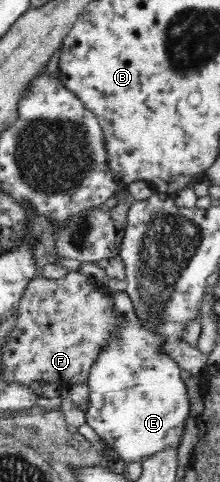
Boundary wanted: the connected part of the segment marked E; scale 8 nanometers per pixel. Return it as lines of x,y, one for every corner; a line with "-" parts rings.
116,291
113,295
114,306
112,312
116,316
122,316
122,324
118,326
117,334
114,334
110,346
96,359
92,365
87,382
89,386
90,408
85,412
87,424
103,438
109,448
117,452
119,458
126,462
142,462
144,456
150,456
152,452
158,452
160,448
166,448
170,444
181,444
183,429
186,419
191,412
191,404
187,396
187,387
180,376
181,368
178,363
164,355
164,351
158,349
165,341
162,336
149,332
140,319
136,317
136,309
132,305
128,292

